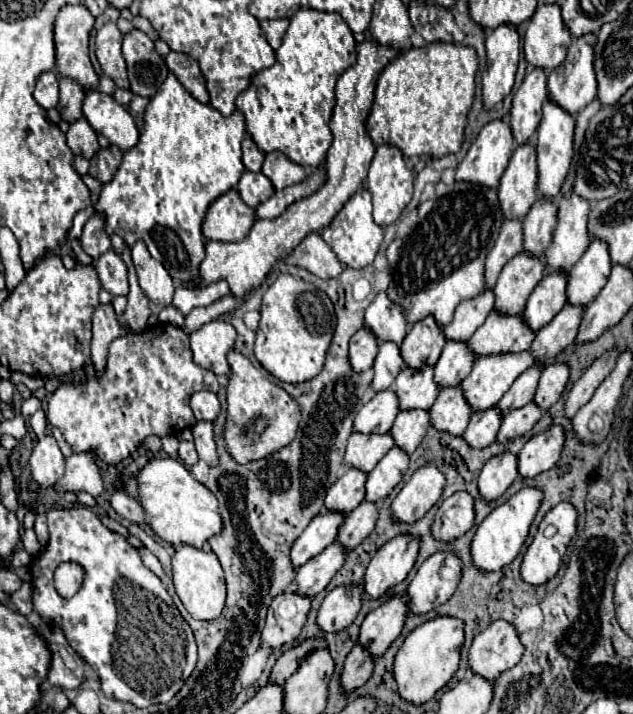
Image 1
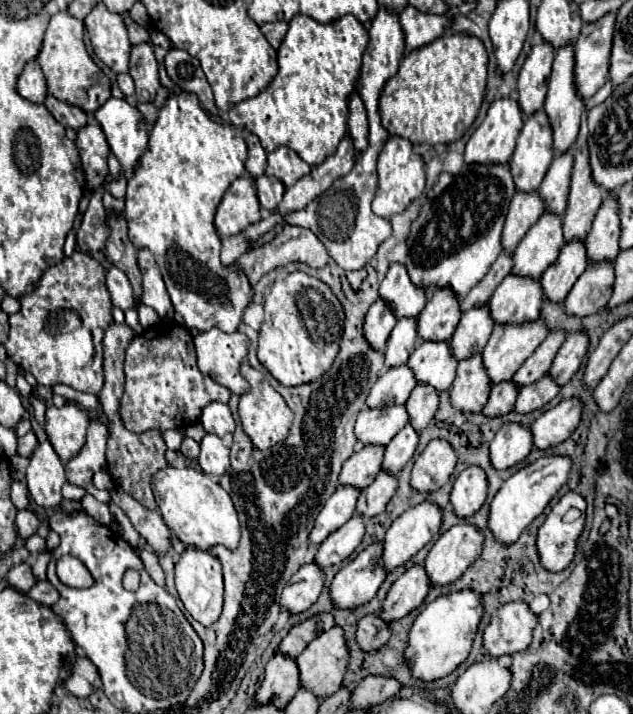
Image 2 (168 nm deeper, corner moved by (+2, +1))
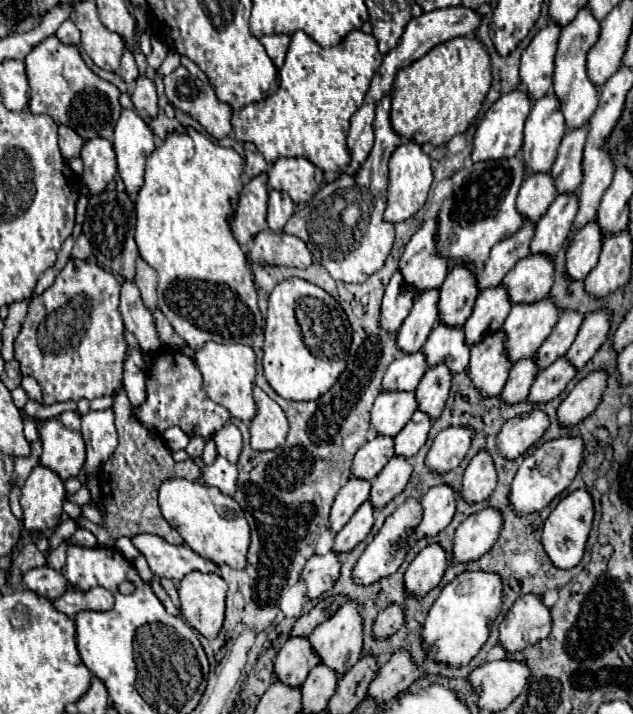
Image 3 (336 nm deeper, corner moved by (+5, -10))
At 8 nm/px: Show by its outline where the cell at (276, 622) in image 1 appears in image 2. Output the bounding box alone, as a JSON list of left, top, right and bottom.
[279,563,323,615]

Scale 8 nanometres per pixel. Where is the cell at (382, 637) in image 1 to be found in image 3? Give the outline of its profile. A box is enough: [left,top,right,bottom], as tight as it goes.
[406,544,448,596]

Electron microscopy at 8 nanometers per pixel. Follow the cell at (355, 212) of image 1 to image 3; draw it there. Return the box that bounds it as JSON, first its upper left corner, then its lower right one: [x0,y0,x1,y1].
[284,96,402,282]

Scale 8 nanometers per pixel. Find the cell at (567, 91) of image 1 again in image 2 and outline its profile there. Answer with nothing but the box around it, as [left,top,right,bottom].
[575,15,615,99]

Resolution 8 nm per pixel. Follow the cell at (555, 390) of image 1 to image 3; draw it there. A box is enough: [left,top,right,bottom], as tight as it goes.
[566,308,612,370]

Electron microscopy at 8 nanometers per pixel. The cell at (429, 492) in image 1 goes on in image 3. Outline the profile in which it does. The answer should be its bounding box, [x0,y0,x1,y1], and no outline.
[426,426,472,472]

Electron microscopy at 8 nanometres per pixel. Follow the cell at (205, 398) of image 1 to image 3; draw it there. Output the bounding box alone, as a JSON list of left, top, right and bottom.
[214,424,242,464]

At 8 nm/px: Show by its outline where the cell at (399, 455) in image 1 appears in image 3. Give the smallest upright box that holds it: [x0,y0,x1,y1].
[394,410,432,458]

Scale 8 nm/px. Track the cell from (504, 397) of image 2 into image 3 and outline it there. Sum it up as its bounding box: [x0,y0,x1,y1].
[502,358,540,404]

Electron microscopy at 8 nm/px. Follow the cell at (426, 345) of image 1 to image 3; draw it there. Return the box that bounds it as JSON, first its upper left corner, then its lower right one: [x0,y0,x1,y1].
[440,264,480,326]

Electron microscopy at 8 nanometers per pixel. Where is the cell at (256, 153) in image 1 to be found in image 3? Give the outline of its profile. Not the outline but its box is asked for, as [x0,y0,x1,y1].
[244,142,268,178]

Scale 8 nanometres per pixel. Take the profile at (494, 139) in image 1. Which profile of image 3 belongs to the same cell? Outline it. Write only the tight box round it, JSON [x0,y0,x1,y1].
[472,90,532,162]

